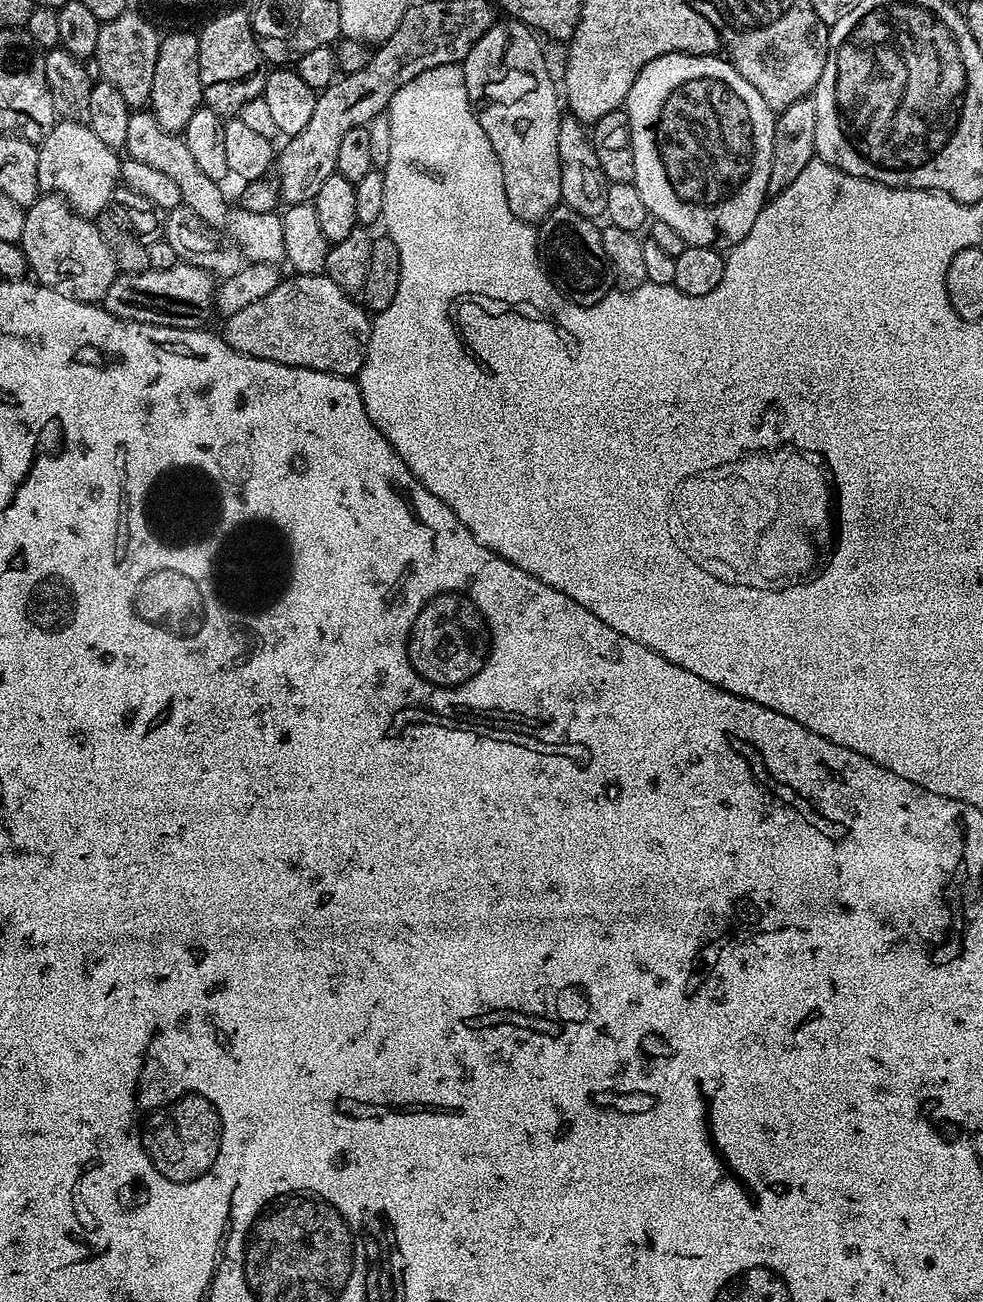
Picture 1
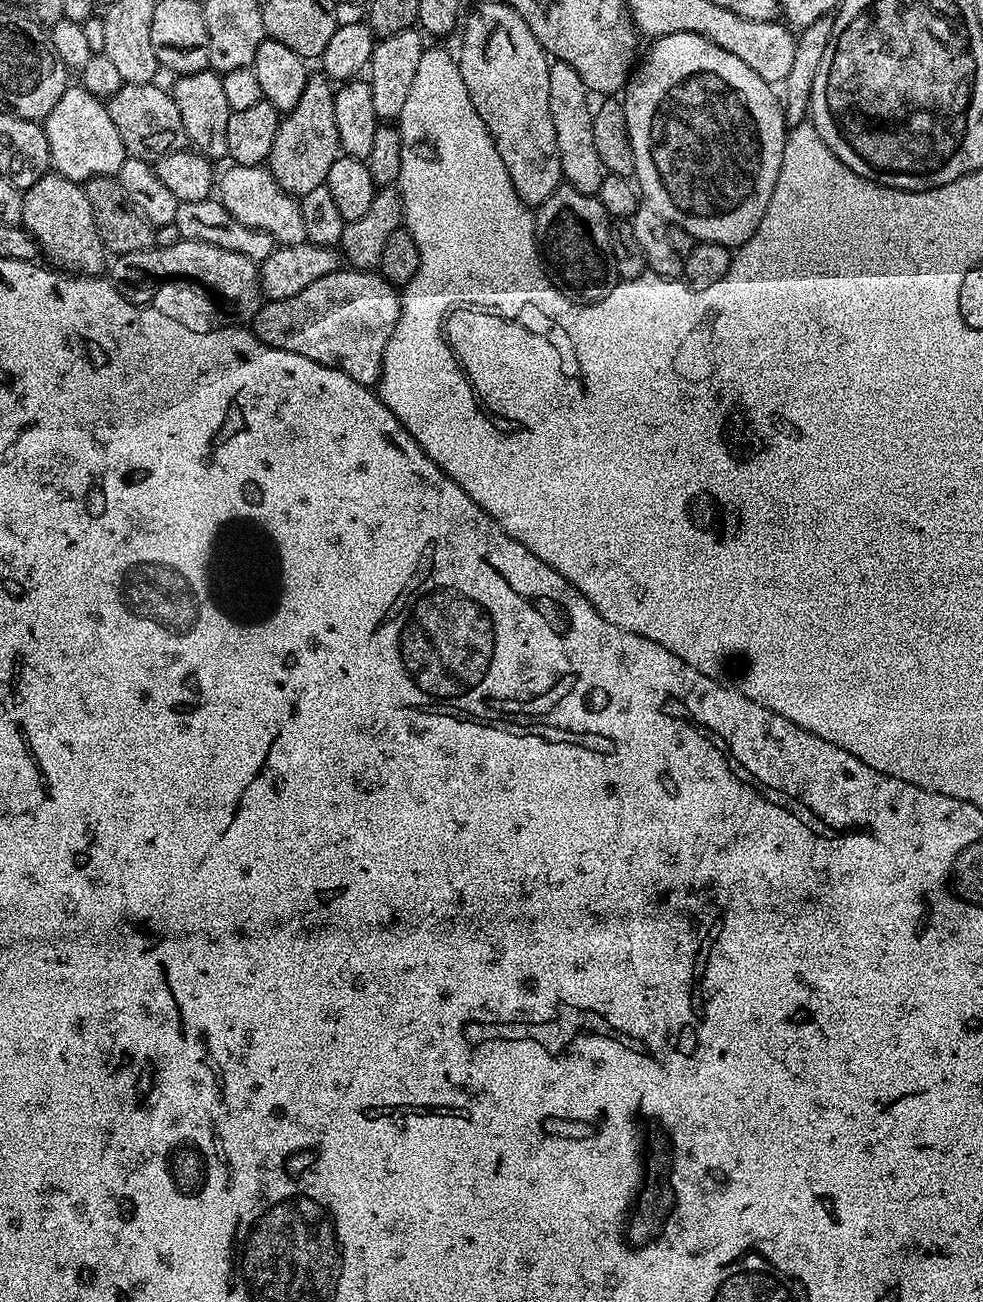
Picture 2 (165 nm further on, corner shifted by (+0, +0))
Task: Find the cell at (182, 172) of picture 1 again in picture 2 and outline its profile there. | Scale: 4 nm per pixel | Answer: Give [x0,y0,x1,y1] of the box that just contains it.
[107,83,189,161]

